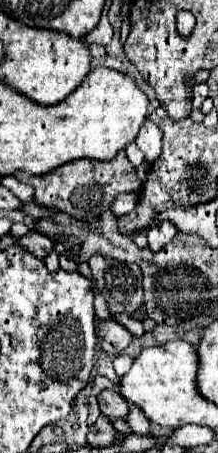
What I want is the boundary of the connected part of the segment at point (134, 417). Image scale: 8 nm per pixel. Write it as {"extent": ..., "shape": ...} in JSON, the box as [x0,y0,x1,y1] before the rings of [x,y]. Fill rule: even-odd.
{"extent":[127,405,151,433],"shape":[[[131,405],[131,411],[129,411],[129,417],[127,417],[127,425],[131,427],[133,433],[151,433],[149,431],[149,421],[147,417],[141,413],[141,409],[137,409],[137,405]]]}

